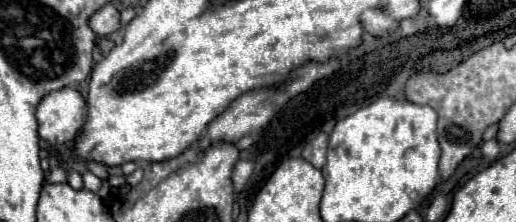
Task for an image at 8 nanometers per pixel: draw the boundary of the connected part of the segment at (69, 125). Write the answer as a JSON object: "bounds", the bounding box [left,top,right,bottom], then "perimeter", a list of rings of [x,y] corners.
{"bounds":[36,89,86,145],"perimeter":[[[76,89],[50,91],[36,109],[39,136],[50,145],[72,141],[82,129],[84,109],[86,101]]]}

